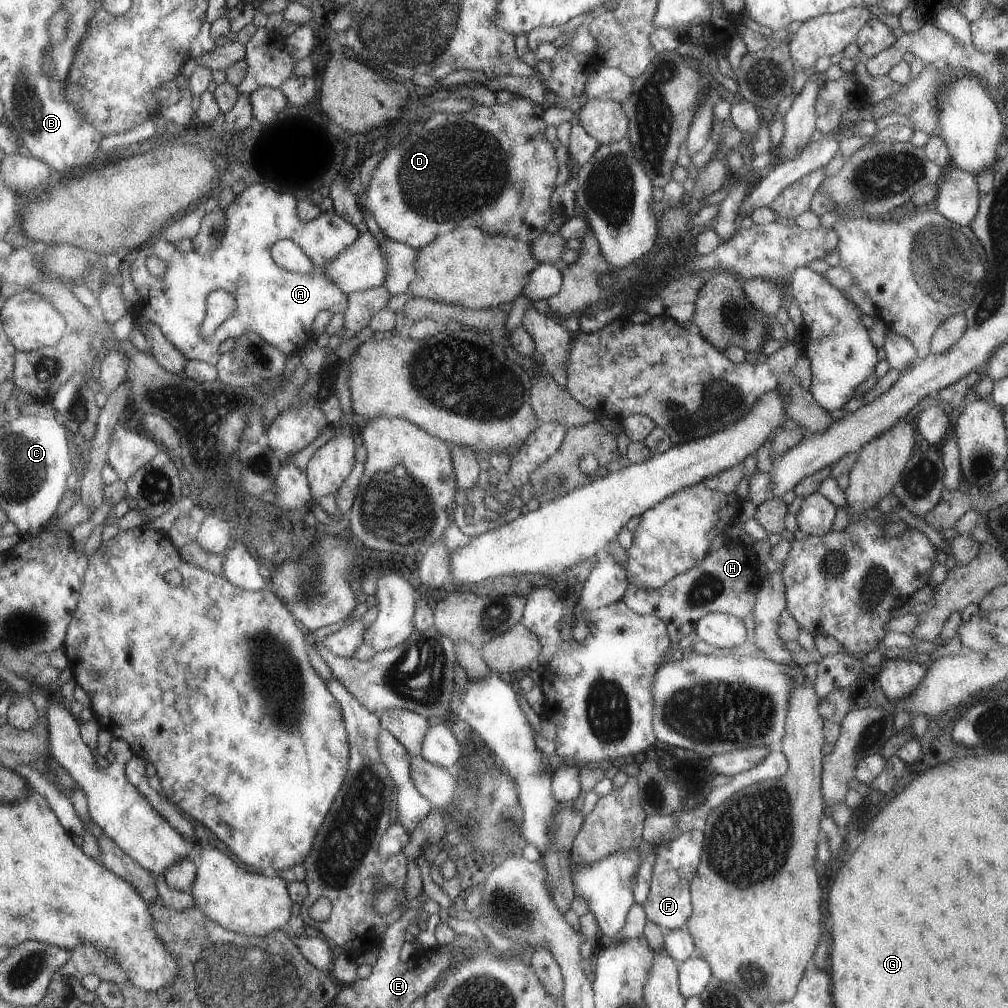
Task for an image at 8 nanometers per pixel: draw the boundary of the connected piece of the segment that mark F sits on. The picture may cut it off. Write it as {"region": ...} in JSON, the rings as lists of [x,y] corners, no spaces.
{"region":[[[695,828],[677,835],[662,849],[656,852],[649,880],[647,898],[642,907],[645,918],[659,928],[673,930],[684,925],[692,908],[689,896],[689,886],[703,850],[703,832]]]}

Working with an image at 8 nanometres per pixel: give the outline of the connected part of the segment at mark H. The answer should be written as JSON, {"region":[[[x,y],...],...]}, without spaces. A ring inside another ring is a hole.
{"region":[[[737,544],[735,548],[727,548],[722,545],[717,550],[708,551],[693,568],[677,574],[657,590],[628,584],[620,599],[631,612],[649,615],[664,622],[668,639],[675,644],[693,632],[695,622],[709,612],[723,612],[742,620],[752,612],[755,590],[760,580],[756,564],[758,562],[751,547]]]}

